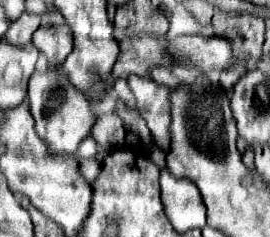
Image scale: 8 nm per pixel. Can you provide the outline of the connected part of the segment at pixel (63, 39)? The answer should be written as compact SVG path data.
M37 31L33 35L33 43L37 49L41 49L51 67L61 65L61 61L65 61L65 57L73 49L71 35L53 35L49 31Z

